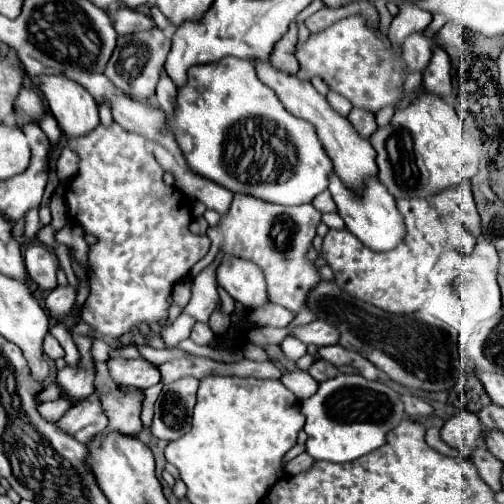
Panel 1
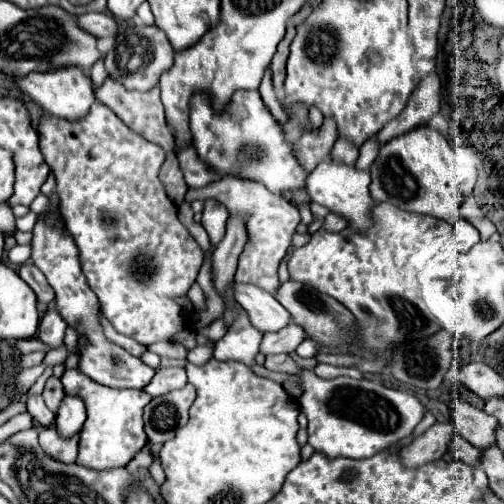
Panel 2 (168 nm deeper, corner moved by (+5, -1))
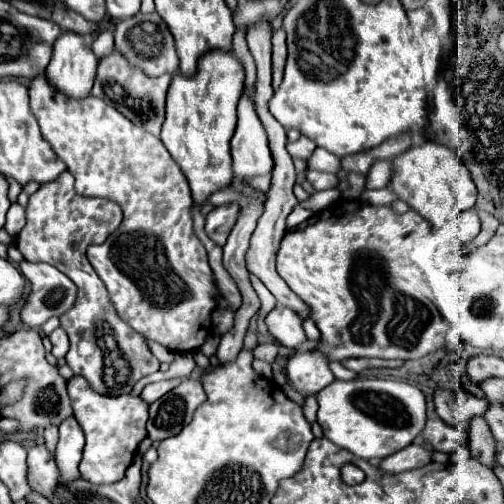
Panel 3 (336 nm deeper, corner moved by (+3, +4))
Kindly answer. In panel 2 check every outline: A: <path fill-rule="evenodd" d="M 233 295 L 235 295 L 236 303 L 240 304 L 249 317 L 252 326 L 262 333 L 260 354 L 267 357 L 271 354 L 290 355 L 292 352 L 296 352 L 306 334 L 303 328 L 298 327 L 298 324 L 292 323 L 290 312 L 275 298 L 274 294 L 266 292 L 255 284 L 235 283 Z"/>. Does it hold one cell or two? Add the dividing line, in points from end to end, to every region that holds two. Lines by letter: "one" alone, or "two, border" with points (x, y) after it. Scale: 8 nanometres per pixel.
A: two, border (291, 323), (277, 331), (265, 332), (262, 335)

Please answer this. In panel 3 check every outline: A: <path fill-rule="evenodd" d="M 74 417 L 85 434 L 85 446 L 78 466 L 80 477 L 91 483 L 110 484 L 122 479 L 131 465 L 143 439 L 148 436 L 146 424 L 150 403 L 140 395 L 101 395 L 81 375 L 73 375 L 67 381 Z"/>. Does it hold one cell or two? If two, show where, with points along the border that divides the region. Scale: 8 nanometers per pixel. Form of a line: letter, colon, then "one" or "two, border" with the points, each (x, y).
A: one

